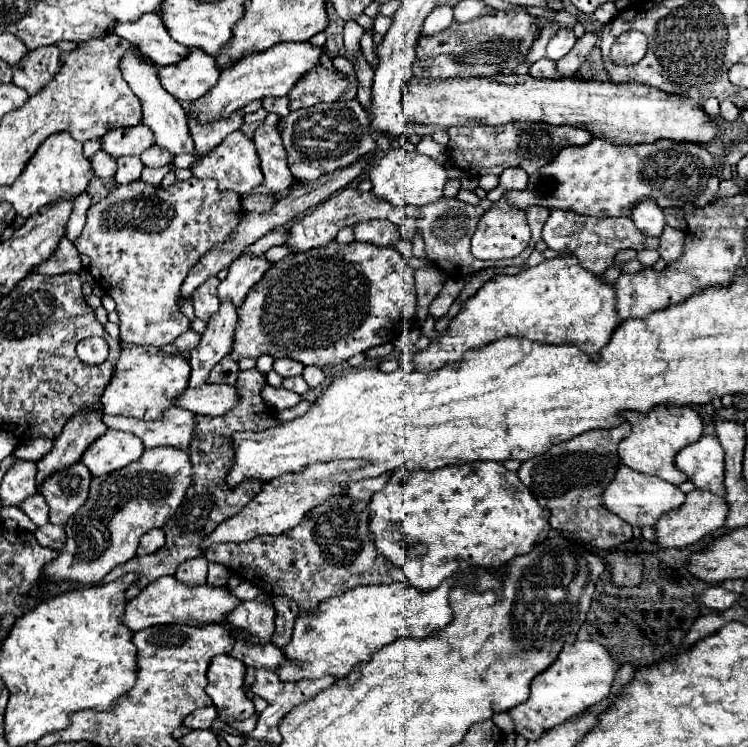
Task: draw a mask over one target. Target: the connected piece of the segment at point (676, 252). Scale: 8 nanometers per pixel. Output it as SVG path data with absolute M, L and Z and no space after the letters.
M666 226L662 236L660 236L660 248L658 248L658 252L660 252L662 260L668 266L674 264L682 256L682 252L684 252L684 232Z

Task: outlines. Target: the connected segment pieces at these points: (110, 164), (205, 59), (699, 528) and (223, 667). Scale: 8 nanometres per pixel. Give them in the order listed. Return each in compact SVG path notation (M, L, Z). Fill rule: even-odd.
M98 150L92 158L90 158L90 166L92 166L92 172L100 178L112 178L114 172L116 172L116 160L104 152L104 150Z
M192 48L182 62L158 70L162 86L180 102L192 102L204 96L218 82L218 76L220 68L216 66L216 58L200 48Z
M692 490L686 494L686 502L678 510L664 514L662 520L656 522L656 526L654 526L656 542L664 548L674 548L674 546L684 548L688 544L698 542L706 534L712 534L718 528L722 528L726 516L728 516L728 502L724 498L718 498L706 490Z
M216 656L208 668L206 694L212 698L220 720L246 720L256 710L244 694L246 666L232 656Z

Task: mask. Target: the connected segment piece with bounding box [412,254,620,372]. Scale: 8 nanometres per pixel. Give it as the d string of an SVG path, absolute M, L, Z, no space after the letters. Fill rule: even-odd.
M572 254L544 260L534 268L520 274L498 274L490 278L472 298L468 298L452 318L448 332L430 342L422 352L412 354L416 370L440 370L450 362L460 362L472 348L482 348L504 336L524 336L534 342L548 344L576 344L590 358L598 356L600 348L610 342L614 328L620 324L616 312L614 284L606 282L600 274L582 268L580 260Z

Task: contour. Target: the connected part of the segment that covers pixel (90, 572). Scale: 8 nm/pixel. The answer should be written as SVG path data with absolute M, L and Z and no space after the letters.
M150 448L130 466L108 476L92 478L86 504L68 520L66 544L46 568L42 568L44 584L78 582L86 586L100 584L108 572L134 558L138 540L152 528L162 528L178 510L192 480L188 452L178 448Z

